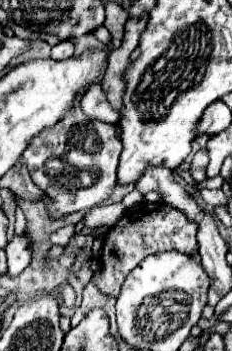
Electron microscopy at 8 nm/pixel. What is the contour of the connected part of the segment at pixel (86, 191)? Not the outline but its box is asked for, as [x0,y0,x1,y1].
[23,89,121,219]

